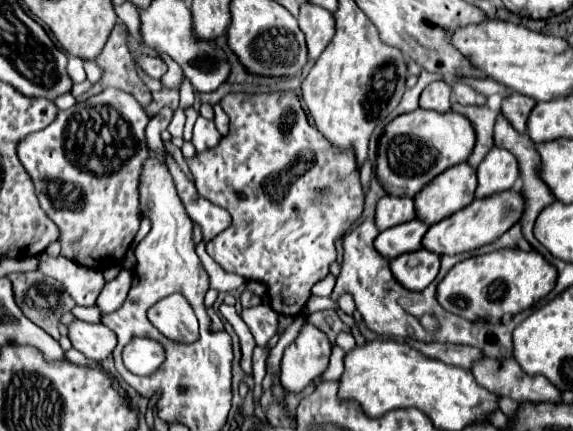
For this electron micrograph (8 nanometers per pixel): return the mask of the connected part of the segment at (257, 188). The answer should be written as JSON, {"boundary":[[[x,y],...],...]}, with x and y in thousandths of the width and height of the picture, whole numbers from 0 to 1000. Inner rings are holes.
{"boundary":[[[515,213],[396,218],[386,232],[386,251],[403,274],[400,311],[386,320],[379,343],[347,353],[326,371],[347,450],[407,501],[407,520],[361,566],[361,585],[393,631],[462,659],[483,729],[518,733],[532,715],[546,659],[574,636],[574,613],[588,599],[585,557],[634,492],[623,381],[602,353],[581,353],[574,343],[574,329],[539,288]]]}

